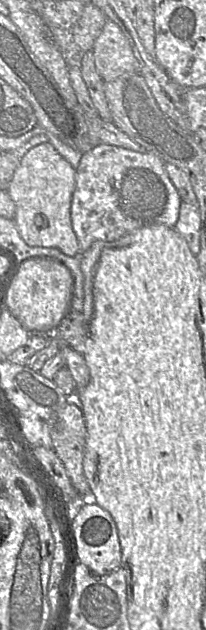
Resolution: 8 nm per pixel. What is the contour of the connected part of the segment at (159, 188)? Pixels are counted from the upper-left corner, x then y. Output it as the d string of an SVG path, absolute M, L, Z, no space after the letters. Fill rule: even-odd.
M100 144L82 154L76 172L71 202L71 221L84 253L96 241L114 241L142 227L162 224L174 228L182 199L170 180L165 162L150 152L137 152L114 145Z

